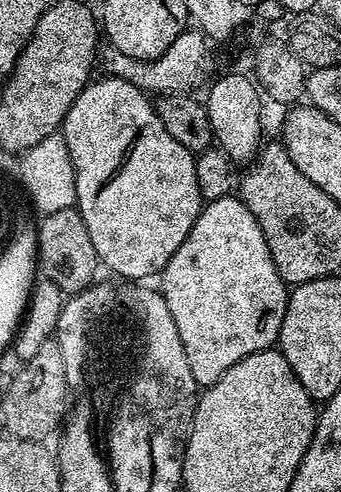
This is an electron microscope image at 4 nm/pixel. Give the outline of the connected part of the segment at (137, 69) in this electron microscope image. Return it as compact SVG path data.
M186 30L181 32L179 38L175 38L175 42L171 42L171 46L167 46L167 50L163 50L163 54L154 60L136 60L120 52L118 48L102 47L99 52L99 68L104 75L123 78L123 82L131 82L146 94L171 92L189 94L197 90L193 88L199 87L201 83L204 85L210 79L213 52L209 48L213 49L204 32Z

